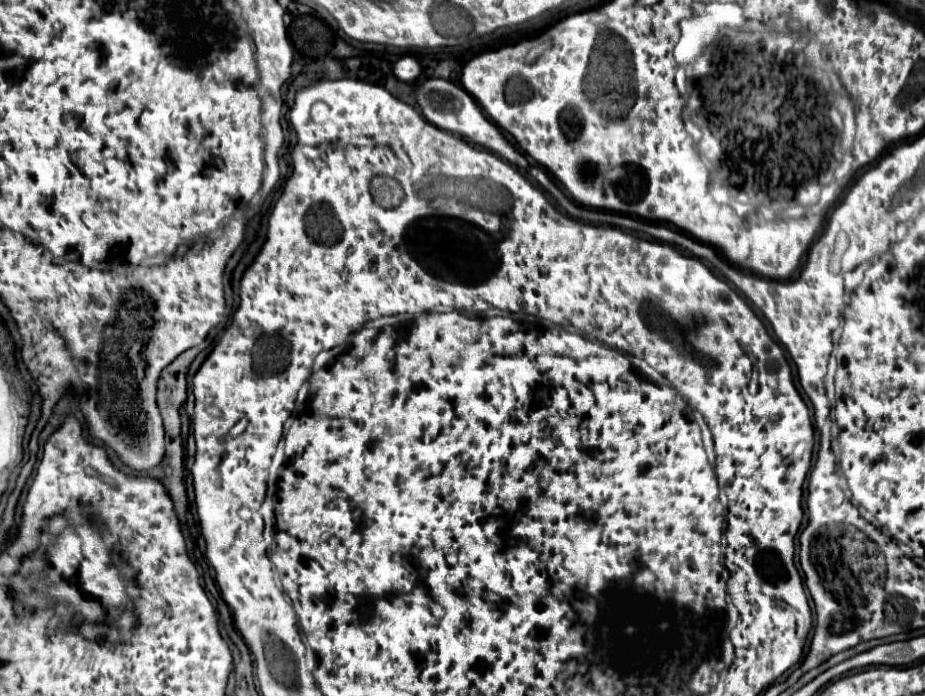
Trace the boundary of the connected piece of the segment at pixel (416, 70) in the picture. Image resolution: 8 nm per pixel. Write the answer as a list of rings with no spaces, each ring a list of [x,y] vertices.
[[[411,54],[399,57],[399,59],[391,65],[391,71],[393,71],[393,75],[395,75],[399,81],[405,81],[405,83],[411,83],[411,81],[415,81],[415,79],[421,75],[421,67],[419,67],[417,59],[411,57]]]

